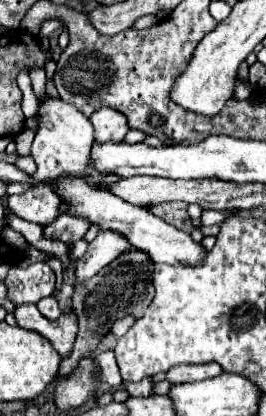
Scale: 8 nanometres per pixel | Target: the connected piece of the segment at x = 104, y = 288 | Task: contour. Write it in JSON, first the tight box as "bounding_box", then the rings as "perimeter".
{"bounding_box":[59,250,155,376],"perimeter":[[[131,250],[125,256],[115,258],[107,268],[103,268],[97,276],[93,276],[85,284],[75,286],[73,308],[79,318],[79,332],[77,332],[77,340],[75,340],[71,354],[67,358],[63,358],[59,364],[59,372],[63,376],[67,376],[67,372],[71,372],[77,366],[79,358],[87,356],[87,352],[91,354],[91,350],[97,348],[99,336],[95,334],[95,330],[101,324],[111,322],[111,320],[115,322],[127,314],[133,314],[139,318],[147,310],[149,302],[153,300],[153,292],[155,292],[151,286],[151,280],[149,280],[151,272],[153,272],[153,264],[149,262],[149,256],[145,252]]]}

